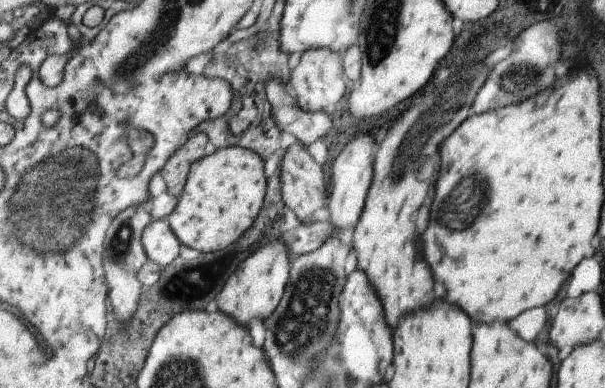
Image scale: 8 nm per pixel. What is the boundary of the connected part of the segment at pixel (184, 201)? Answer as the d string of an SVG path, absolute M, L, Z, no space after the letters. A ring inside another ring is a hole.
M242 146L216 149L213 154L199 159L192 165L183 195L167 219L172 231L180 238L183 245L200 252L224 251L224 248L232 247L242 237L242 233L256 223L258 213L261 212L267 199L267 193L266 161L259 153Z

